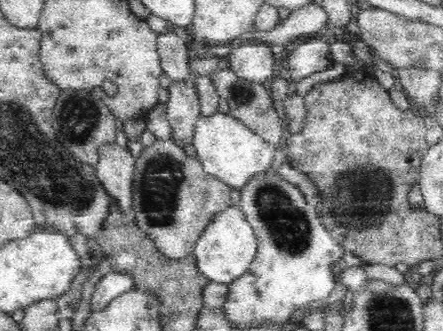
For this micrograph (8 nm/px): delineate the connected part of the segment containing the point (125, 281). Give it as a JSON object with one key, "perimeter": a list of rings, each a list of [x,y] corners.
{"perimeter":[[[111,271],[102,277],[92,294],[90,309],[103,308],[114,297],[118,298],[124,291],[136,286],[132,272]]]}

